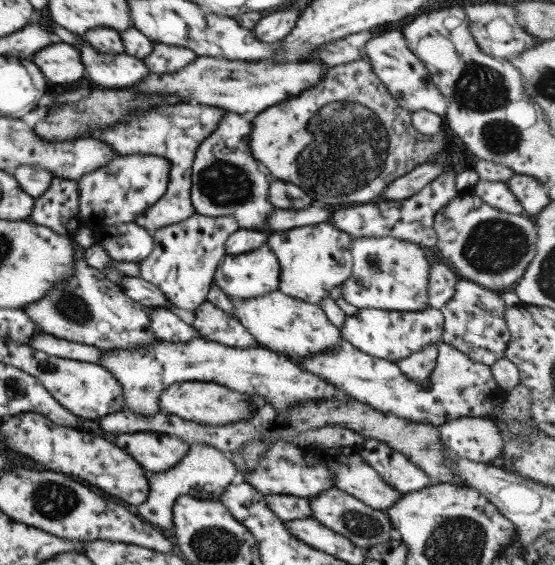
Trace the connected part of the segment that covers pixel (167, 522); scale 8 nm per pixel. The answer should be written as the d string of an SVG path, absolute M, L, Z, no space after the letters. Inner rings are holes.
M204 444L191 447L187 456L184 456L174 468L166 472L148 473L150 492L148 498L142 504L138 504L137 514L158 529L168 530L173 527L172 510L176 499L186 494L198 499L211 498L218 501L226 486L234 480L236 471L237 468L229 454Z

